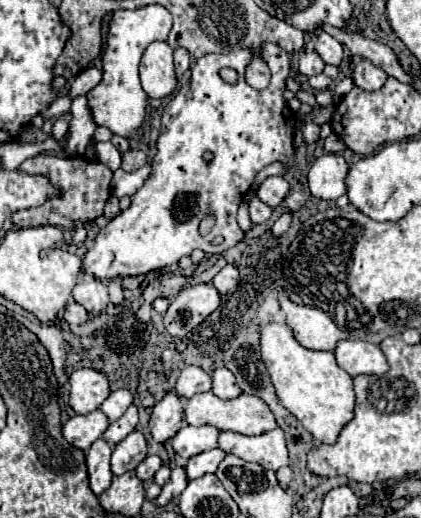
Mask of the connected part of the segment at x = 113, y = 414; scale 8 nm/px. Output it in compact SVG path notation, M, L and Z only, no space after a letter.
M115 390L115 392L111 392L109 398L101 404L101 410L105 412L105 416L107 416L111 422L115 422L115 420L119 420L119 418L125 414L125 410L129 408L131 402L133 402L133 396L131 396L129 390Z

